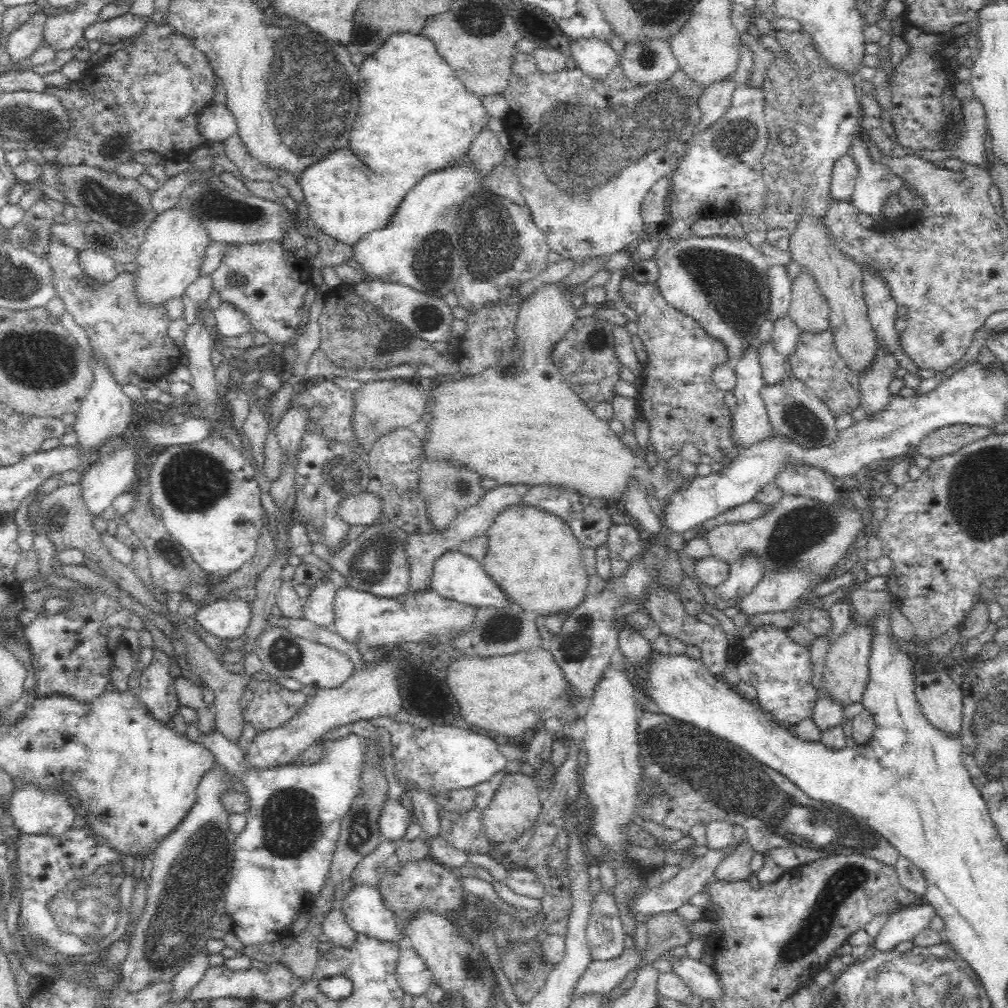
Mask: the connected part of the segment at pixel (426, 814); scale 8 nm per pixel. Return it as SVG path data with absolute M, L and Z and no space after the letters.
M412 793L413 814L420 824L422 832L428 837L426 842L432 844L434 838L442 837L439 806L432 797L424 796L424 793Z

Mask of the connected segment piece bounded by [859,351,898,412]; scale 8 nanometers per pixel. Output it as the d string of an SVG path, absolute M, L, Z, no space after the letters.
M880 351L879 362L870 373L864 373L859 379L860 390L863 391L861 406L868 410L878 410L888 402L892 395L888 390L889 383L893 380L893 371L898 369L896 362Z

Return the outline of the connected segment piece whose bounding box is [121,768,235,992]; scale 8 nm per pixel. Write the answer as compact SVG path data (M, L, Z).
M218 768L207 772L201 778L196 789L195 805L175 830L176 832L168 836L163 845L156 849L151 879L146 889L147 905L135 926L135 934L127 957L121 964L128 991L142 990L144 986L156 980L174 978L188 962L188 958L206 946L206 942L212 938L212 930L219 926L220 916L226 913L225 896L233 877L235 835L228 827L228 813L222 809L222 805L216 799L220 790L229 789L221 780L223 774L226 772Z

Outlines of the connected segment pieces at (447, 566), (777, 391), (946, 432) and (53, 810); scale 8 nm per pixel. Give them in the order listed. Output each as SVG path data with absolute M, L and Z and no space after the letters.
M452 550L442 554L433 567L431 591L441 598L474 607L504 607L509 605L505 595L493 585L485 574L481 561L476 561L462 551Z
M798 379L788 380L775 387L761 386L758 395L764 403L766 417L776 435L783 436L804 449L829 447L841 439L841 431L836 426L835 412L812 389L805 388Z
M964 422L941 426L919 442L916 452L924 457L936 458L942 454L956 452L962 446L980 438L985 439L990 433L988 427Z
M36 789L14 790L9 811L20 833L49 836L67 832L76 816L68 801L62 797L44 796Z

